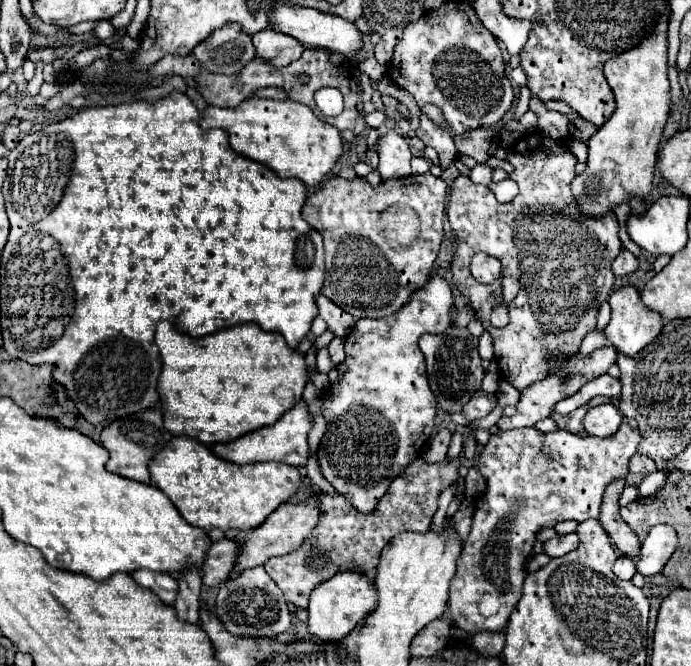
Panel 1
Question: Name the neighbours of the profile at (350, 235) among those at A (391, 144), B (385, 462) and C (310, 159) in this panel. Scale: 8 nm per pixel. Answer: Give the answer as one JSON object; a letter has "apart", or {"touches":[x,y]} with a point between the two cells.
{"A":{"touches":[396,178]},"B":{"touches":[401,307]},"C":{"touches":[324,181]}}

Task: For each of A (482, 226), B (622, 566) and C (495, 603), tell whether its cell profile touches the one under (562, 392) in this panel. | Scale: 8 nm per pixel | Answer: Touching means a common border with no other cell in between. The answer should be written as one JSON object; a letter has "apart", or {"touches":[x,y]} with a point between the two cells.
{"A":{"touches":[548,369]},"B":"apart","C":{"touches":[517,428]}}

